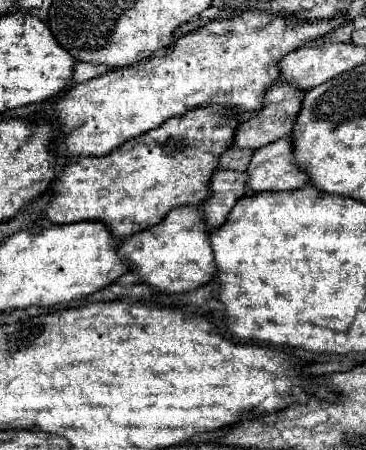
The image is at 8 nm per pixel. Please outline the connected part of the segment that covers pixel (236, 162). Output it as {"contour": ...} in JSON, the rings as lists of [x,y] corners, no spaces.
{"contour":[[[233,148],[233,150],[227,150],[221,158],[221,168],[231,168],[231,170],[241,170],[245,172],[249,168],[249,160],[253,156],[255,150],[241,150],[241,148]]]}

